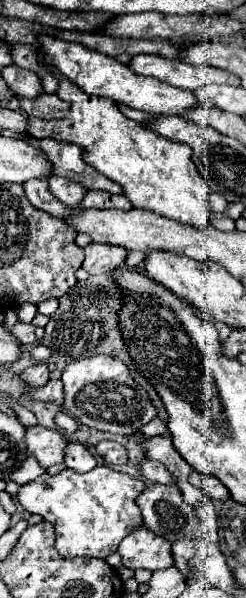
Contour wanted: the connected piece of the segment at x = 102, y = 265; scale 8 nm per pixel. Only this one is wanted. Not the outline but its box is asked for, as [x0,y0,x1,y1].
[82,244,126,274]

